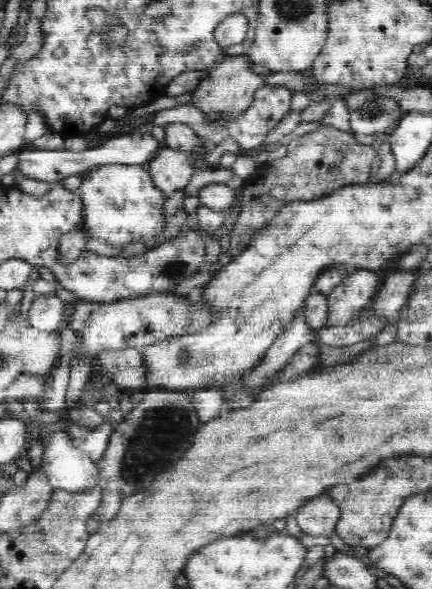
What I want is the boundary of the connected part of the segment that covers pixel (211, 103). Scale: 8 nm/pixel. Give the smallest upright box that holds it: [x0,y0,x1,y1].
[192,56,264,131]

